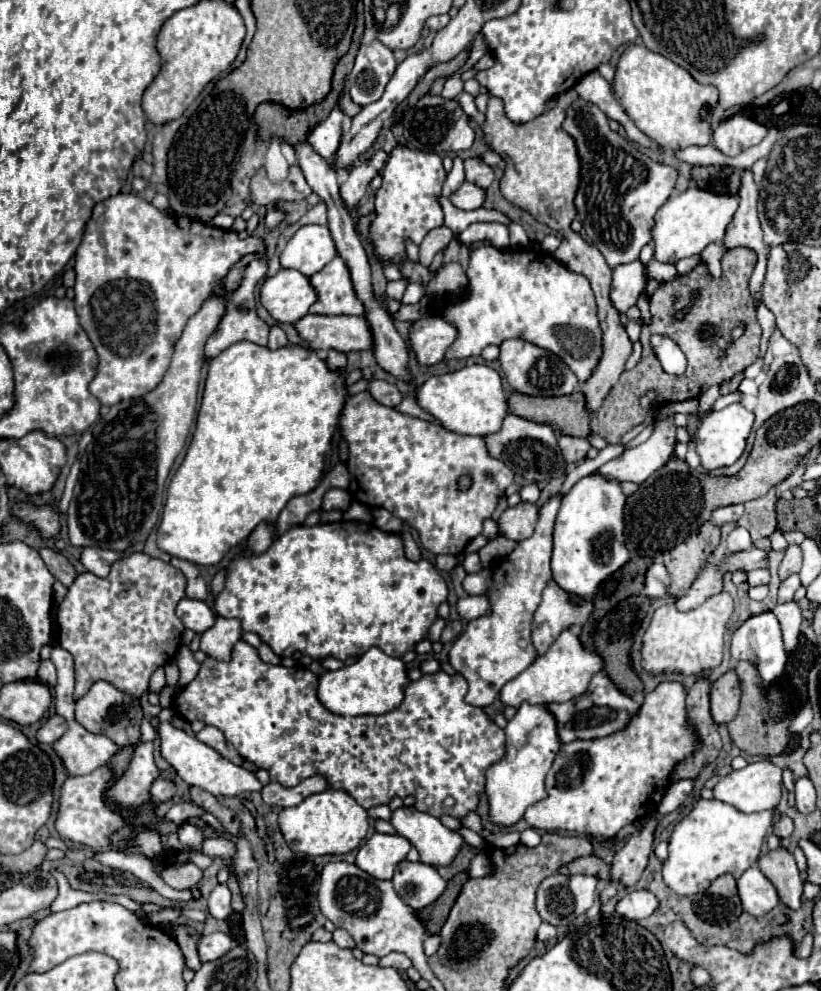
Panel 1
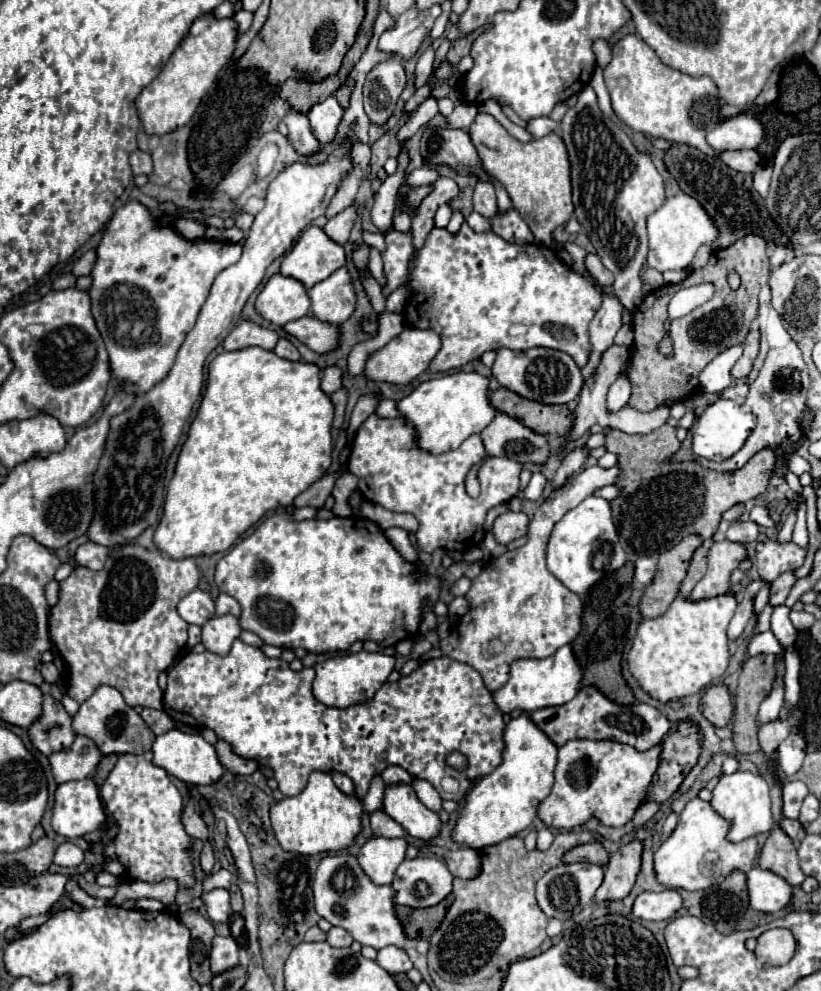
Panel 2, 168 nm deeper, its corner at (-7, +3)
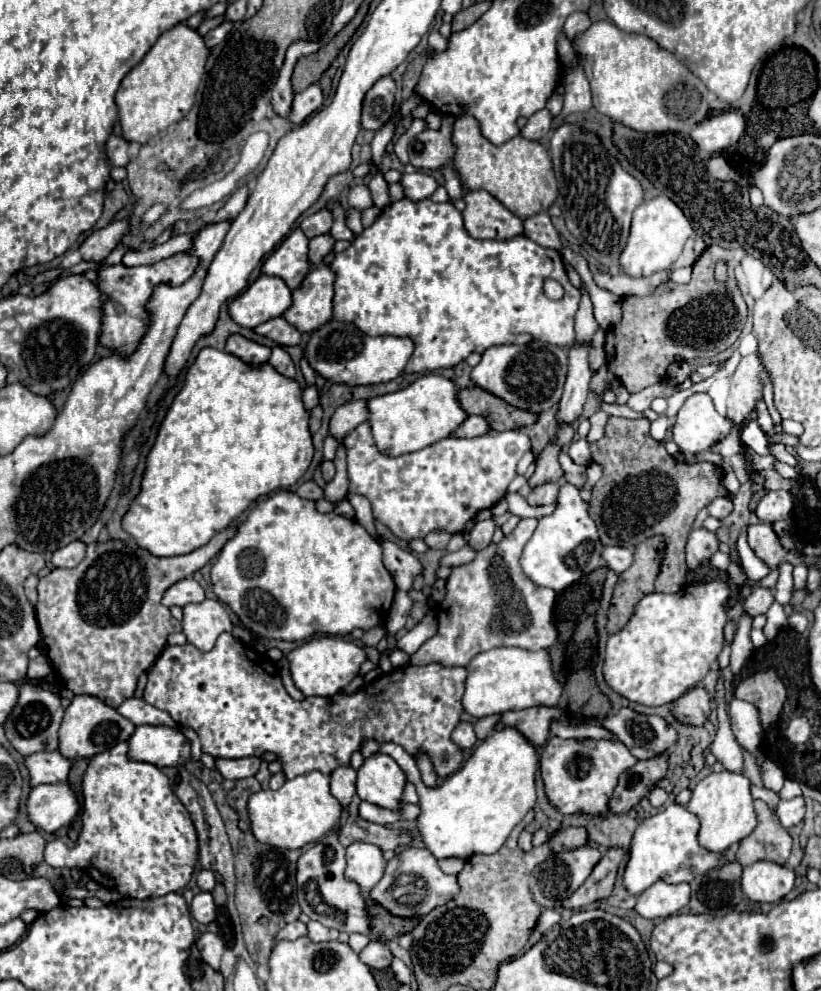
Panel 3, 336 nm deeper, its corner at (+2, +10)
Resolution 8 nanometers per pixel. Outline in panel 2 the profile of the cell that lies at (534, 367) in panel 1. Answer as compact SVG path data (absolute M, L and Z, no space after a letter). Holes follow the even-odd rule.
M507 347L499 349L497 359L493 363L493 375L503 387L515 391L525 399L533 399L545 405L569 403L579 395L583 387L581 369L575 365L571 355L547 347L533 347L527 351L515 351Z

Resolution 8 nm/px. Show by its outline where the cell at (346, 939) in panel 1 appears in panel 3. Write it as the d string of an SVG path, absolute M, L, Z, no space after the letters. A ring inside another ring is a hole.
M310 920L310 922L308 922L308 938L310 938L312 942L330 942L330 940L336 940L336 938L338 938L338 932L332 930L332 928L322 926L320 922Z

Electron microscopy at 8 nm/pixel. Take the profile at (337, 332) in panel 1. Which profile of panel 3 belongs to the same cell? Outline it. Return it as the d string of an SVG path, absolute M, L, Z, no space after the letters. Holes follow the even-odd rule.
M272 318L272 320L256 326L254 332L274 340L278 346L284 346L284 348L300 344L300 332L294 326L290 326L284 318Z

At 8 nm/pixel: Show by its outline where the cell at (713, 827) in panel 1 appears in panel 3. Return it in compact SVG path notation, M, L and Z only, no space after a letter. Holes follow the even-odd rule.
M670 804L638 824L630 842L630 858L624 870L624 888L632 896L640 896L658 880L668 884L692 882L696 876L716 868L720 856L722 854L706 852L698 844L698 818L692 812L686 812L684 806Z

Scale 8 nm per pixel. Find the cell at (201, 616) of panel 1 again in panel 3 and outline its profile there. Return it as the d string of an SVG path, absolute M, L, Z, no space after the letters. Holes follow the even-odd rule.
M182 578L164 592L162 604L168 608L170 606L186 606L186 604L198 604L204 598L206 598L204 588L194 578Z

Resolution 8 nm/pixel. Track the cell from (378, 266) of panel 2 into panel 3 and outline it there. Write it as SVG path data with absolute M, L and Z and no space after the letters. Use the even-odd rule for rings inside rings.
M350 208L350 210L346 212L346 224L348 224L348 228L350 228L354 234L360 234L360 232L364 230L360 216L362 216L362 212L356 210L356 208Z

